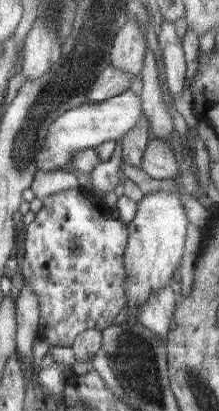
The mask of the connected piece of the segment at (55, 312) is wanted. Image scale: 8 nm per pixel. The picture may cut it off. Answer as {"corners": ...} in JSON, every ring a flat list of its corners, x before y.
{"corners":[[85,187,53,193,43,199,41,211,35,215,35,221,27,227,25,239,25,261,23,261,23,277,27,277,27,285,37,293,41,301,41,333,53,347,73,349,77,337,83,331,105,331,109,333,117,315,133,301,129,293,129,269,127,269,127,253,131,241,131,229,125,221,113,219,111,207,99,199,93,191]]}

